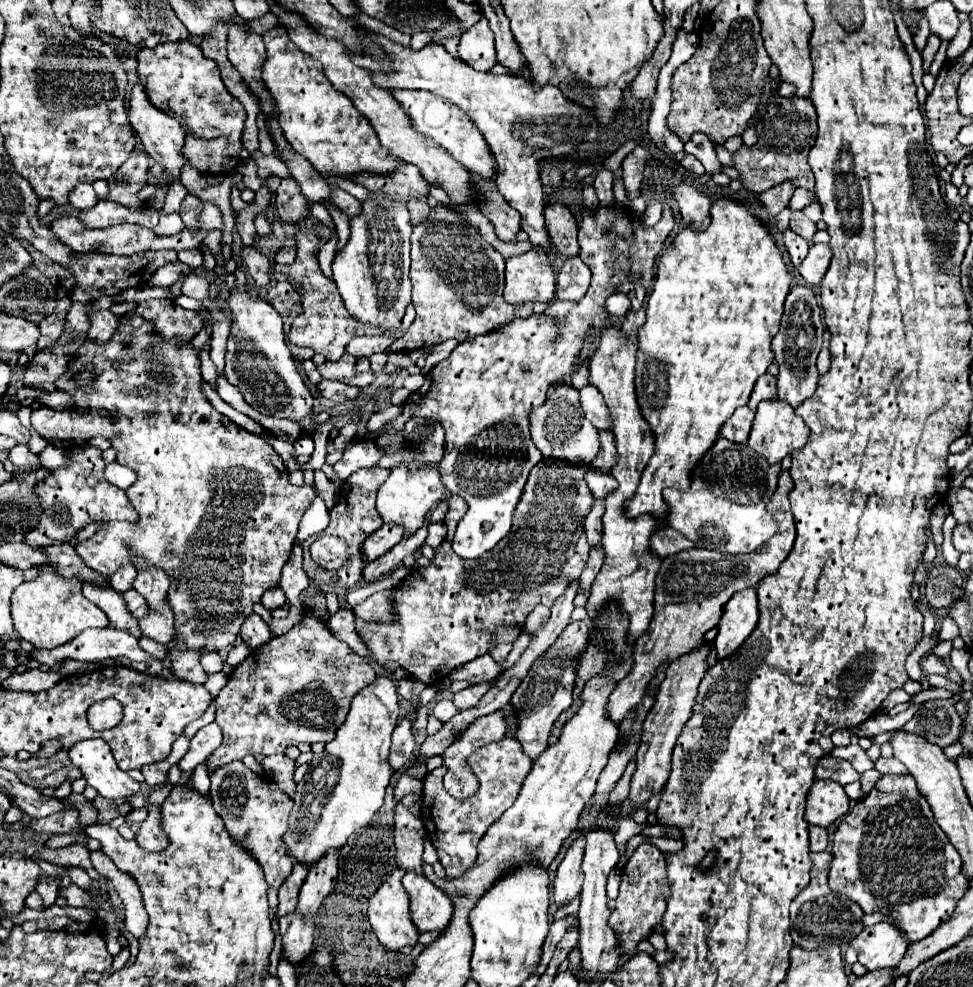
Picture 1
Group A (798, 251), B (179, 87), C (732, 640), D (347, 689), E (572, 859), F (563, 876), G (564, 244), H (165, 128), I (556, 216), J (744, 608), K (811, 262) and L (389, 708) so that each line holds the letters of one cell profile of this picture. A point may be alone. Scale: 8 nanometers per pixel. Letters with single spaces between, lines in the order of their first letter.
A
B
C J
D
E F
G I
H
K
L

